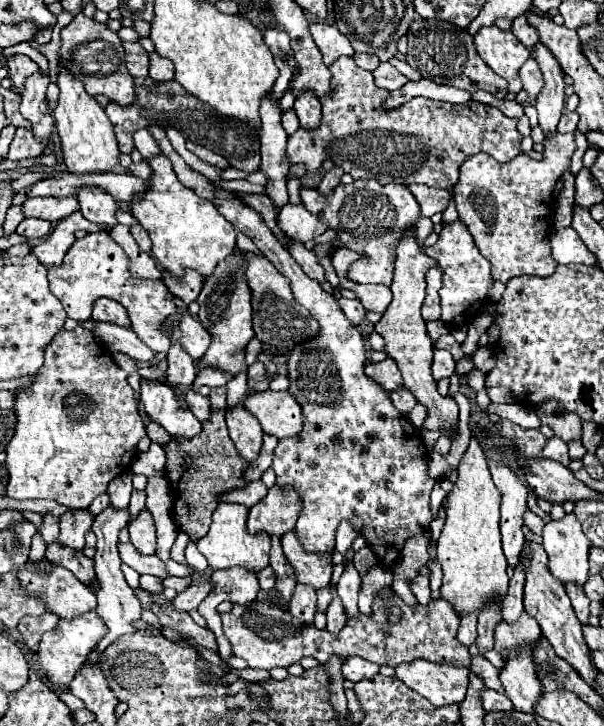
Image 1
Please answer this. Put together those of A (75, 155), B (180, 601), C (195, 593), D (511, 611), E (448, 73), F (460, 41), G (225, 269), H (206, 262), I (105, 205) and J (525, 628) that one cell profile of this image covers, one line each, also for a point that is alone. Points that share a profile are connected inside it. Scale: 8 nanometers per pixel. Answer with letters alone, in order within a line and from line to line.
A
B C
D
E F
G
H
I
J

